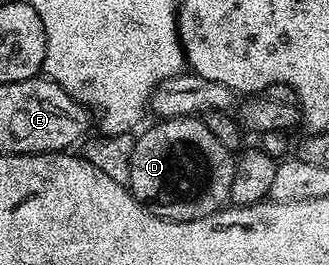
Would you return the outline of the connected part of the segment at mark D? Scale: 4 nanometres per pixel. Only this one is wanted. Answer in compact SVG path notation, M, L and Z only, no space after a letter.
M197 116L171 117L154 124L158 125L152 126L151 129L143 128L137 134L130 164L130 194L145 209L166 221L195 221L217 213L230 201L235 162L231 150L226 149L224 143L220 143L220 139L216 139L216 135L208 131L205 120Z

